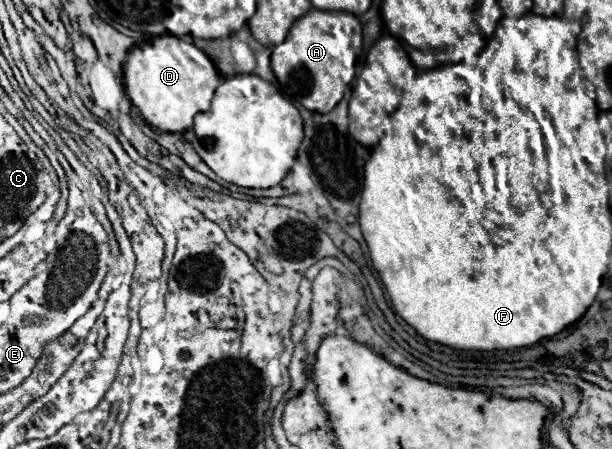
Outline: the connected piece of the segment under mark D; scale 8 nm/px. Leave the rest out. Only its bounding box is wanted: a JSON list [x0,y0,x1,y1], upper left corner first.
[123,33,222,133]

